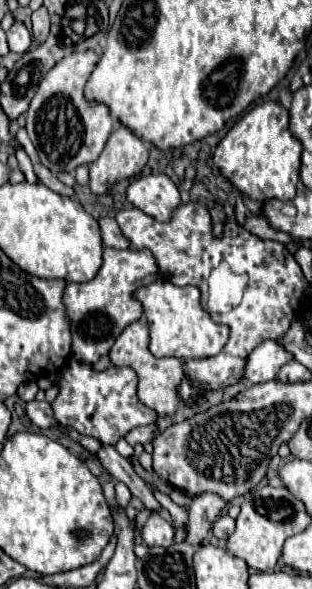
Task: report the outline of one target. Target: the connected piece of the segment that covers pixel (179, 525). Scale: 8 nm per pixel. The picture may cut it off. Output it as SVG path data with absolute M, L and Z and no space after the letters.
M151 489L151 492L157 501L159 501L159 503L169 511L175 528L174 543L179 543L179 541L182 541L185 538L184 526L188 523L188 511L175 504L170 497L161 493L157 489Z

